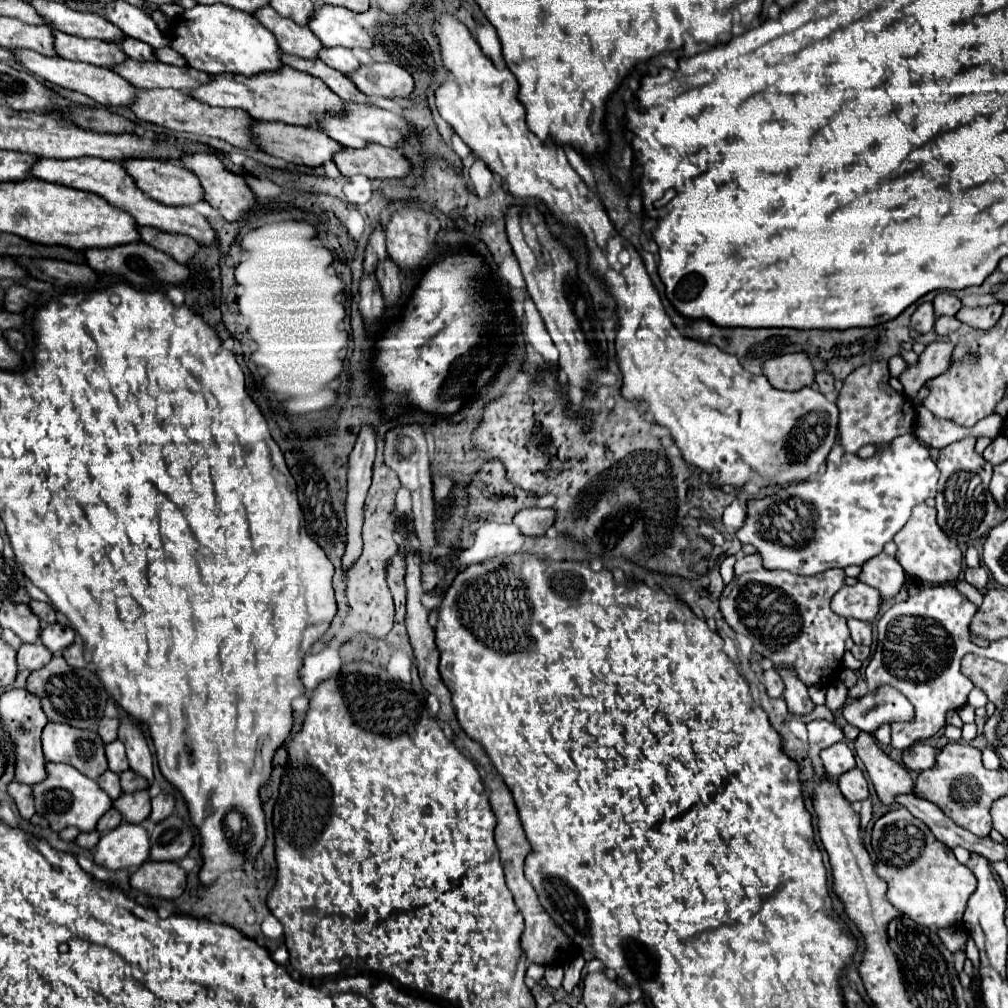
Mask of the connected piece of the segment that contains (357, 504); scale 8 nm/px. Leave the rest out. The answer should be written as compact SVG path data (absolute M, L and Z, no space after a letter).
M363 425L357 435L357 443L349 457L349 483L347 483L347 549L343 555L343 569L349 569L361 555L361 525L363 525L363 501L371 485L371 467L375 459L375 427Z

